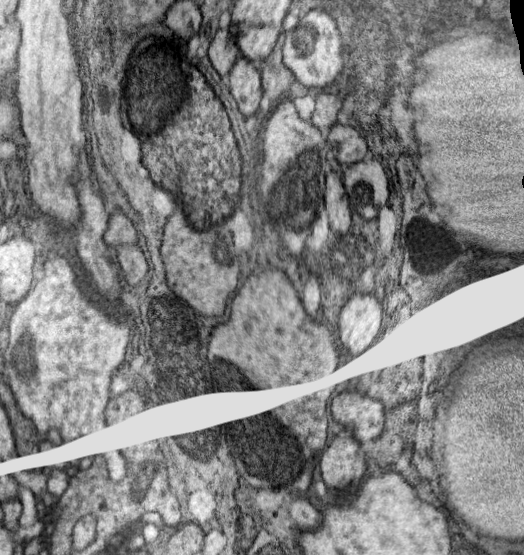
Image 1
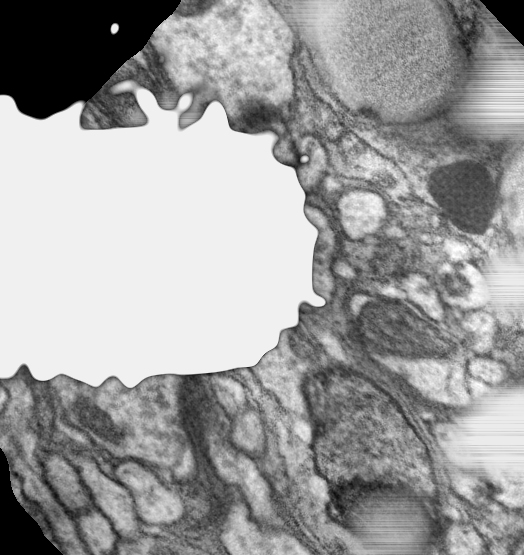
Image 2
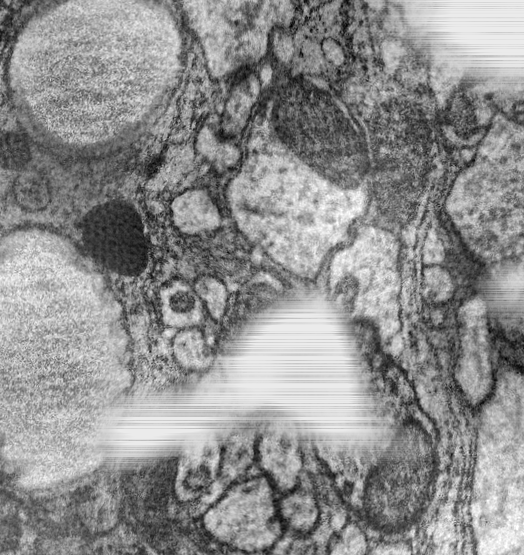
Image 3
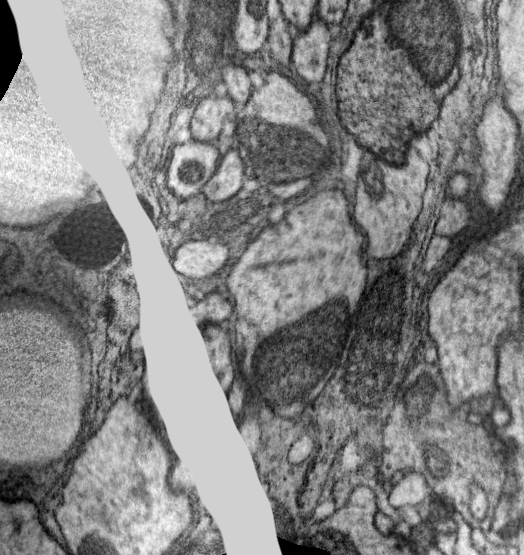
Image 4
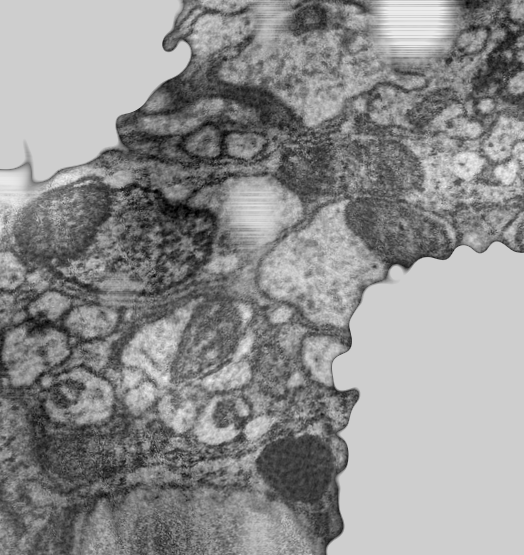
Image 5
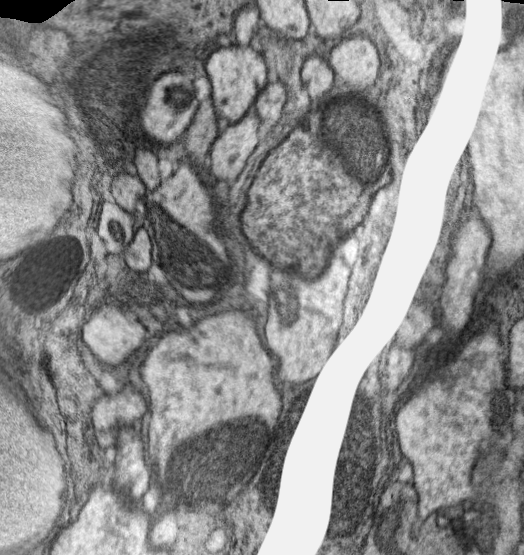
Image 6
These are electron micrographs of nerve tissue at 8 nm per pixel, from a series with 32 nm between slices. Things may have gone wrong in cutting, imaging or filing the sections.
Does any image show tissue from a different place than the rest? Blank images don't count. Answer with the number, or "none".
none

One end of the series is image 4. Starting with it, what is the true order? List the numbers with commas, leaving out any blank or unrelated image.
4, 3, 6, 2, 5, 1

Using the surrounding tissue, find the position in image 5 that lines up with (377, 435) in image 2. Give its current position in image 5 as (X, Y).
(130, 256)

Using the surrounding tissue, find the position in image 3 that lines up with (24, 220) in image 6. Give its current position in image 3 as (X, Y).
(73, 278)

